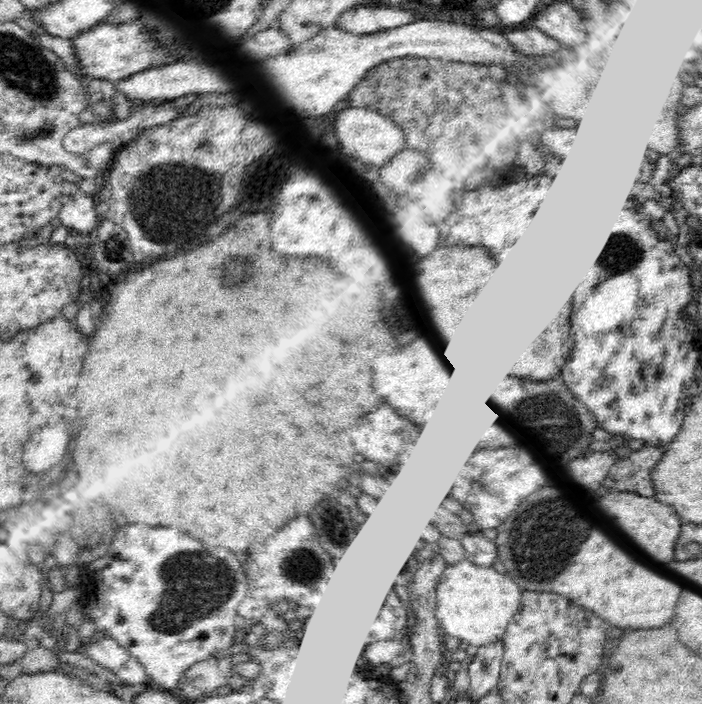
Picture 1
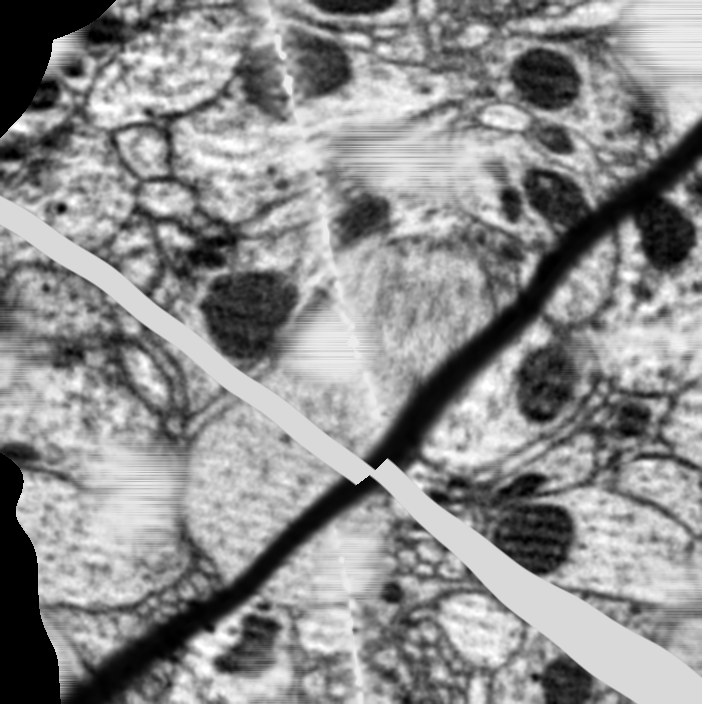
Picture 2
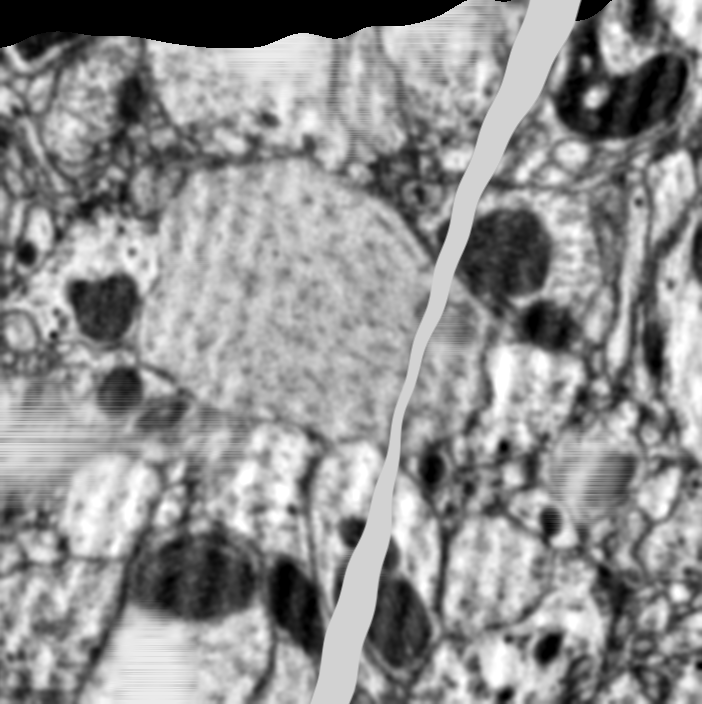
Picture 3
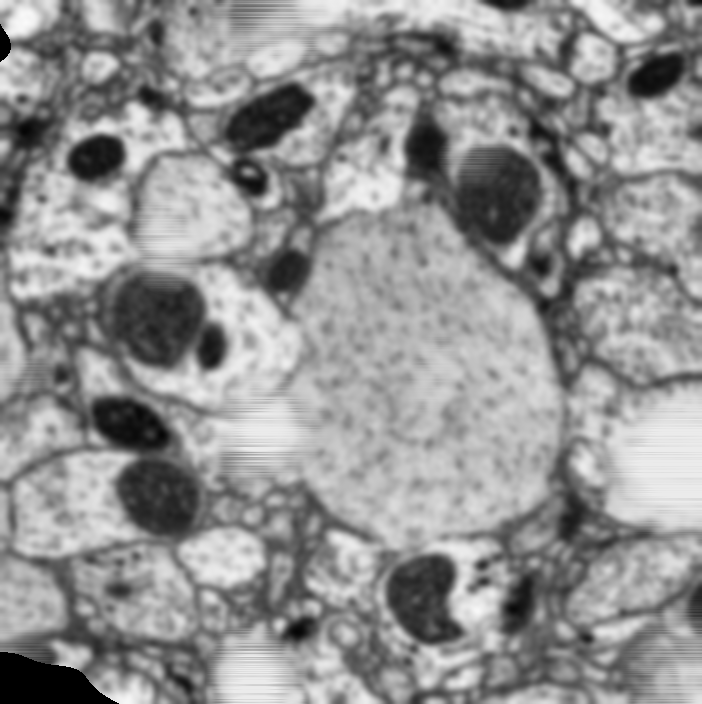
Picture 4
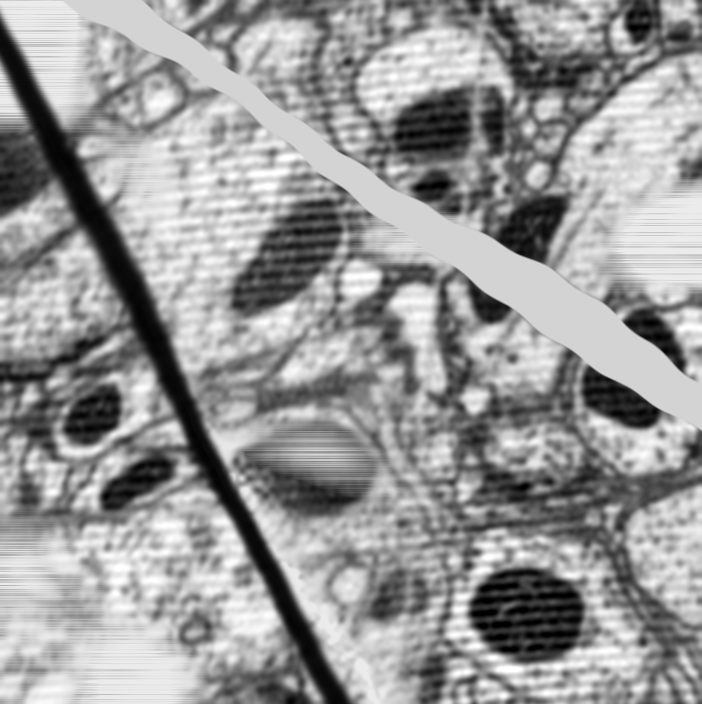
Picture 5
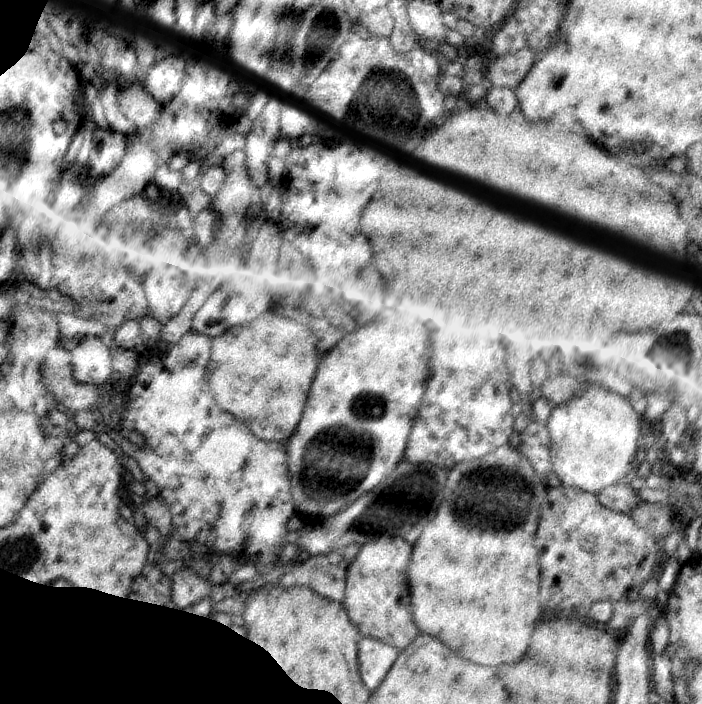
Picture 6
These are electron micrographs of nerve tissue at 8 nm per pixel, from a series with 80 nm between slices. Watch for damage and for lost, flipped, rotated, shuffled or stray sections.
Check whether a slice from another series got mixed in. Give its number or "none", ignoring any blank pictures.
5

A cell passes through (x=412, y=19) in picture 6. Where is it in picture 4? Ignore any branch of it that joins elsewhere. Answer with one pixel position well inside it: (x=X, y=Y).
(x=582, y=235)

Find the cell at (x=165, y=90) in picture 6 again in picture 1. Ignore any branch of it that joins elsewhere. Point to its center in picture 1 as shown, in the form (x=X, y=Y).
(x=266, y=44)

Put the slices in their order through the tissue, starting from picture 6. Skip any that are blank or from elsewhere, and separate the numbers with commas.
6, 3, 1, 4, 2

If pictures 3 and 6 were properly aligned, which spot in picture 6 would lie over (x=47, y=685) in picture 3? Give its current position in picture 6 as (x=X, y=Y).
(x=567, y=611)

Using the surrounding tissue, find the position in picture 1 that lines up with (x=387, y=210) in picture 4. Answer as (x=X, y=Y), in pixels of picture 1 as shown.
(x=282, y=249)

